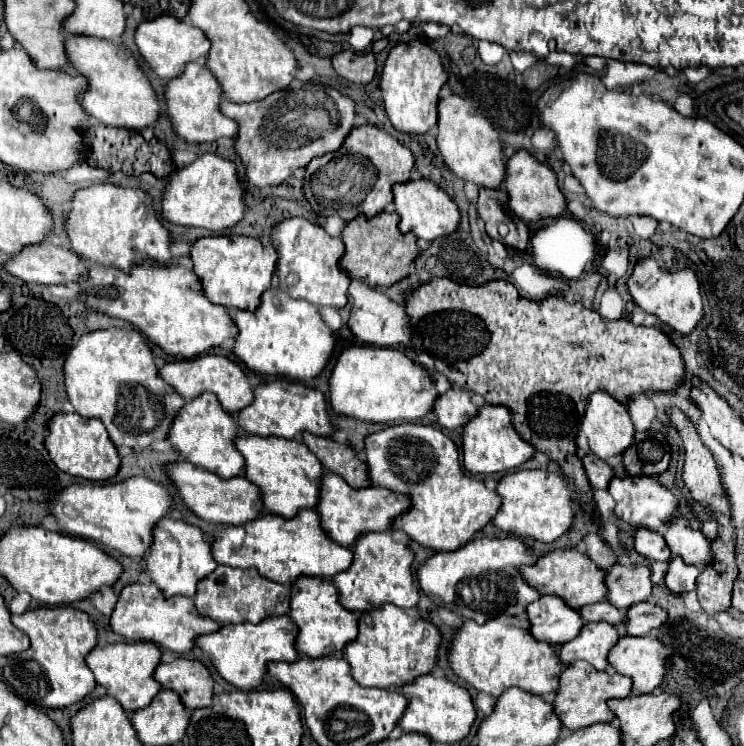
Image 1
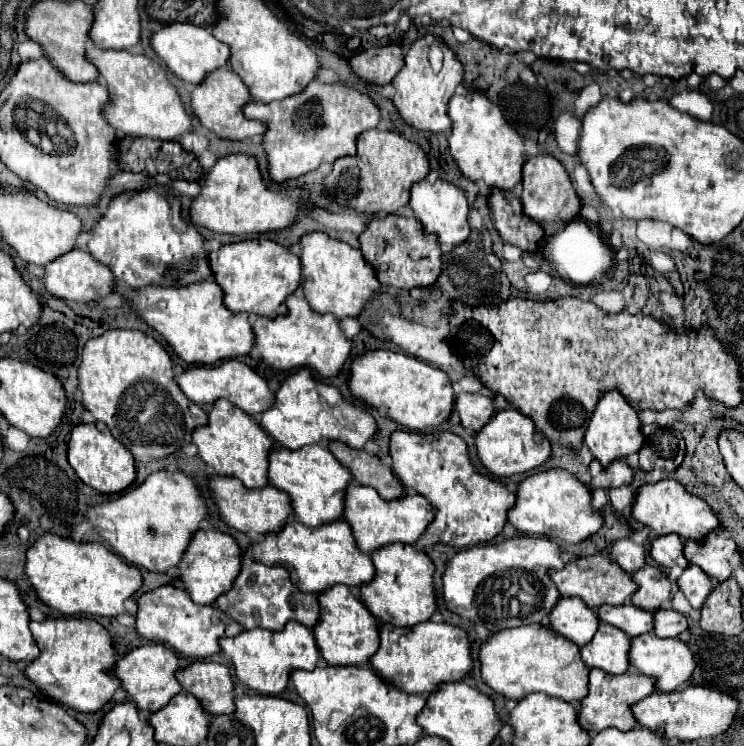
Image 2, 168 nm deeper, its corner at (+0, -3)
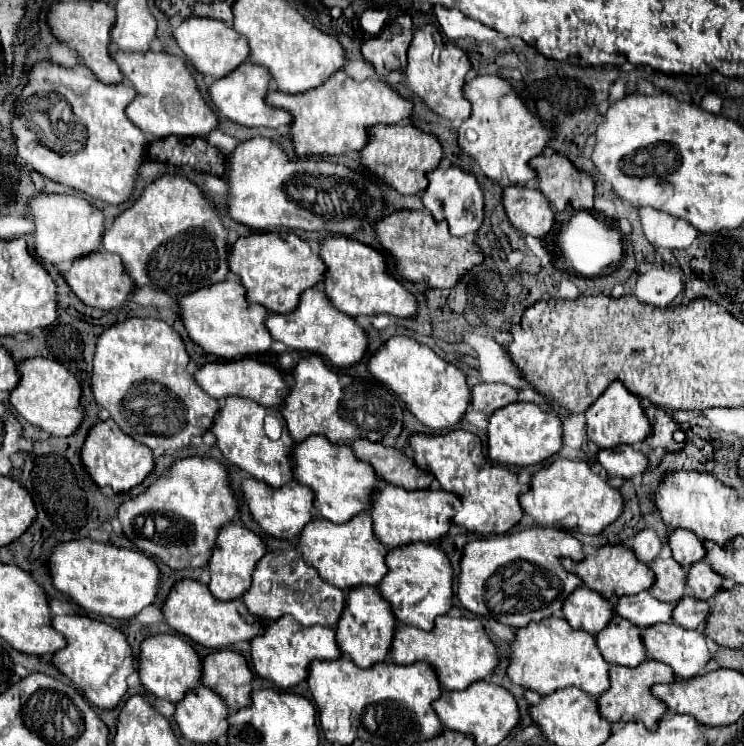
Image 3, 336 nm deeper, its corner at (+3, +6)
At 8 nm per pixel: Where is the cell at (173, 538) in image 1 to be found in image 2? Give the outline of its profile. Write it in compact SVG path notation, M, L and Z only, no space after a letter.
M198 530L178 568L192 600L198 604L214 604L220 594L226 594L234 586L234 578L242 568L242 552L232 536L216 530Z

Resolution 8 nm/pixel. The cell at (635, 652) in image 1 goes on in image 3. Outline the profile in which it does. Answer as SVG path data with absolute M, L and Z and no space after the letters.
M675 623L651 625L649 629L643 631L643 643L645 643L645 649L647 649L647 657L669 665L673 669L675 679L679 679L679 681L695 677L711 659L705 637L701 633L697 633L697 631L687 631L687 629L683 629L683 627L675 625Z

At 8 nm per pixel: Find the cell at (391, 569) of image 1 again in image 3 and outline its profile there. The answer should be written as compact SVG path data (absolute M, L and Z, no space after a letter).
M407 543L389 549L385 561L389 571L381 579L377 589L379 593L383 593L381 597L391 605L395 619L405 625L431 631L435 617L445 615L451 609L453 569L447 555L439 547L429 543Z

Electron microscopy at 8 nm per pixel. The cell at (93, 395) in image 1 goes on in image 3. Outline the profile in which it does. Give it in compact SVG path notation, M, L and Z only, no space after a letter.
M131 317L123 323L115 323L105 329L97 339L97 349L93 355L93 375L91 391L99 407L107 409L111 419L119 425L123 433L133 437L137 443L147 445L153 451L177 451L189 445L193 435L203 435L213 425L219 403L211 399L187 373L189 355L183 347L183 339L173 327L157 319Z

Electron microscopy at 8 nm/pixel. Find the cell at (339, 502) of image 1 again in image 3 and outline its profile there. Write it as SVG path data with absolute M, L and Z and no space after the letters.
M395 485L377 487L371 493L371 509L369 509L369 515L373 519L373 535L387 549L393 549L405 543L417 543L417 541L421 543L437 541L449 531L455 503L457 503L457 497L443 489L405 491Z

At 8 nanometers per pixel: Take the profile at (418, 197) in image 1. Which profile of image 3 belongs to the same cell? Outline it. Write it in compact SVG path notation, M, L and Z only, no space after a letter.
M451 165L445 171L441 169L429 171L427 181L429 185L421 193L421 203L433 215L433 219L435 221L447 219L449 233L455 237L465 237L469 233L475 233L483 223L483 193L477 185L477 179L469 171Z

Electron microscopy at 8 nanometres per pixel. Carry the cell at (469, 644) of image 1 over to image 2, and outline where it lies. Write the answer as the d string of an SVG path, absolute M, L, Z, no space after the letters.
M528 624L494 634L480 648L480 664L482 678L490 688L510 700L526 698L532 692L544 692L576 704L588 694L590 668L580 658L580 646L542 624Z

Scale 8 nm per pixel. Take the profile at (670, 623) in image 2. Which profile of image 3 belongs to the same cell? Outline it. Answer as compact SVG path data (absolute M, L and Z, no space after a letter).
M685 595L681 597L681 601L675 603L671 621L683 625L683 629L697 629L701 623L705 623L709 607L711 607L709 601L699 601L691 595Z

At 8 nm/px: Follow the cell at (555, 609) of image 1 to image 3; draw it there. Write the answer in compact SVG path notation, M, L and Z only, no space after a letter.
M577 587L563 603L563 617L573 629L585 629L591 635L597 635L611 619L613 603L593 593L587 587Z

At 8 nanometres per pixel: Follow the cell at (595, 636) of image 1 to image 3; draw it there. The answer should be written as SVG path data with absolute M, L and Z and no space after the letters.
M613 615L609 625L595 635L595 643L609 665L619 663L625 667L637 667L647 659L639 627L617 615Z

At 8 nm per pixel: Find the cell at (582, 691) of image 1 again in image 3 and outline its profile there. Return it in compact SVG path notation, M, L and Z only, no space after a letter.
M647 659L643 661L641 665L637 667L621 667L621 665L613 665L609 669L609 681L611 681L611 687L601 693L597 697L597 707L599 707L599 713L601 717L605 717L607 721L611 723L627 723L627 721L643 721L643 725L649 729L655 729L657 727L657 721L663 717L665 713L665 705L661 701L657 701L653 695L651 695L651 687L655 683L671 683L675 677L673 677L673 671L669 669L669 665L661 665L653 659Z

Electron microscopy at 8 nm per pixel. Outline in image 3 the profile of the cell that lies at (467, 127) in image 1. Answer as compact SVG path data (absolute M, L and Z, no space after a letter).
M479 75L467 81L463 85L463 95L471 103L471 117L459 127L457 141L461 151L473 157L481 171L493 181L503 179L503 173L515 185L525 185L533 179L535 173L529 167L529 159L545 149L551 137L549 127L533 117L509 83L497 75Z

